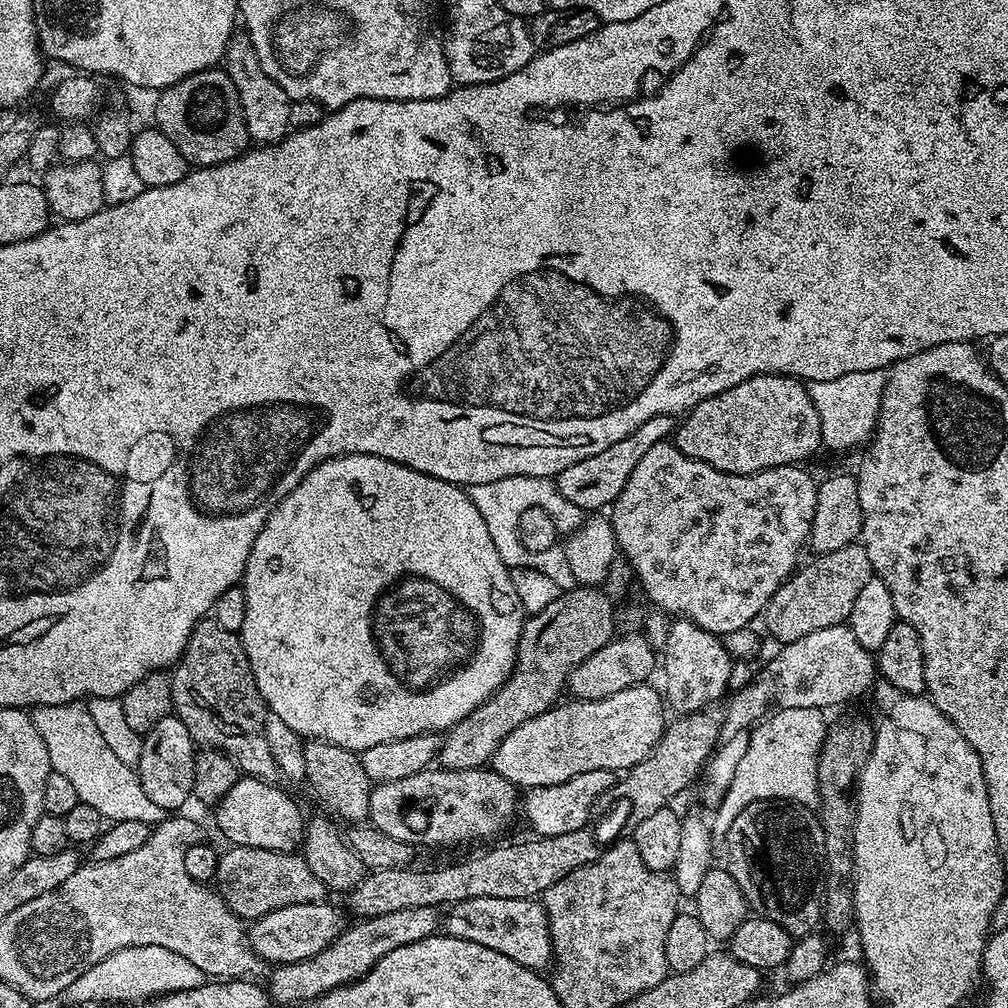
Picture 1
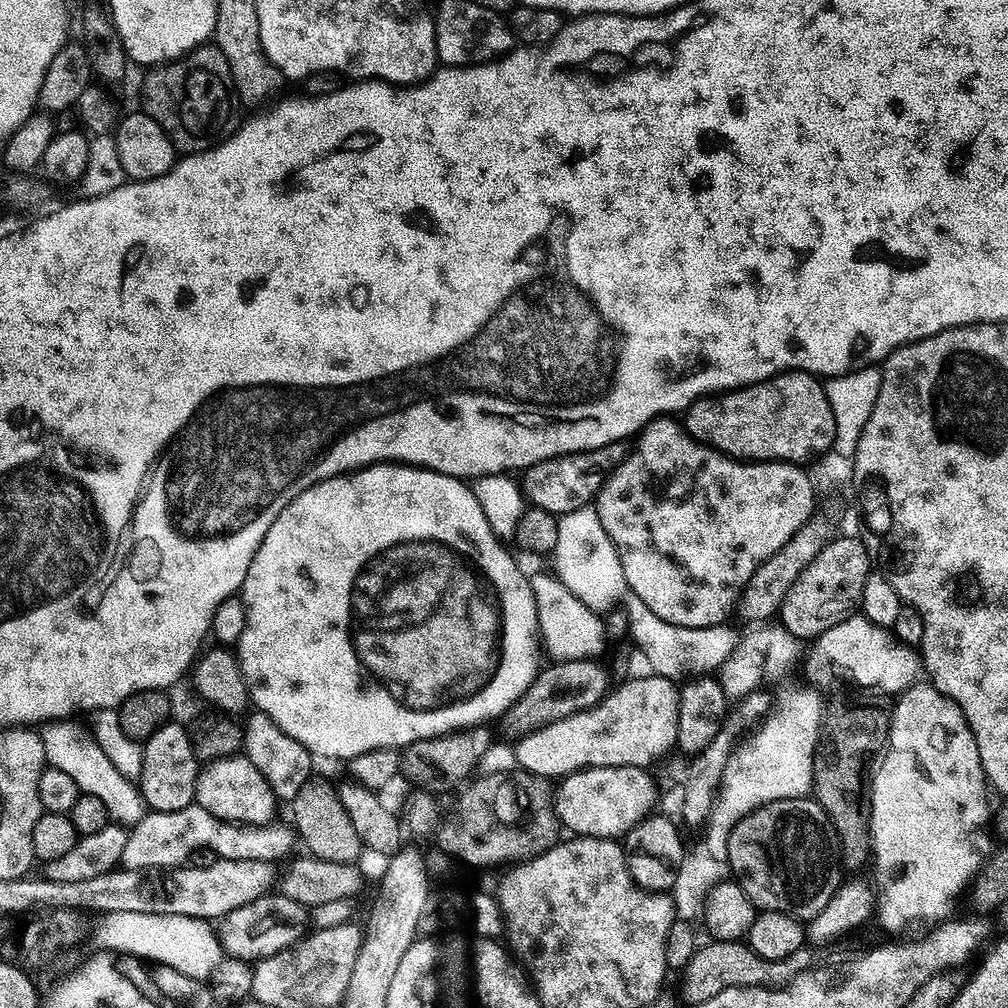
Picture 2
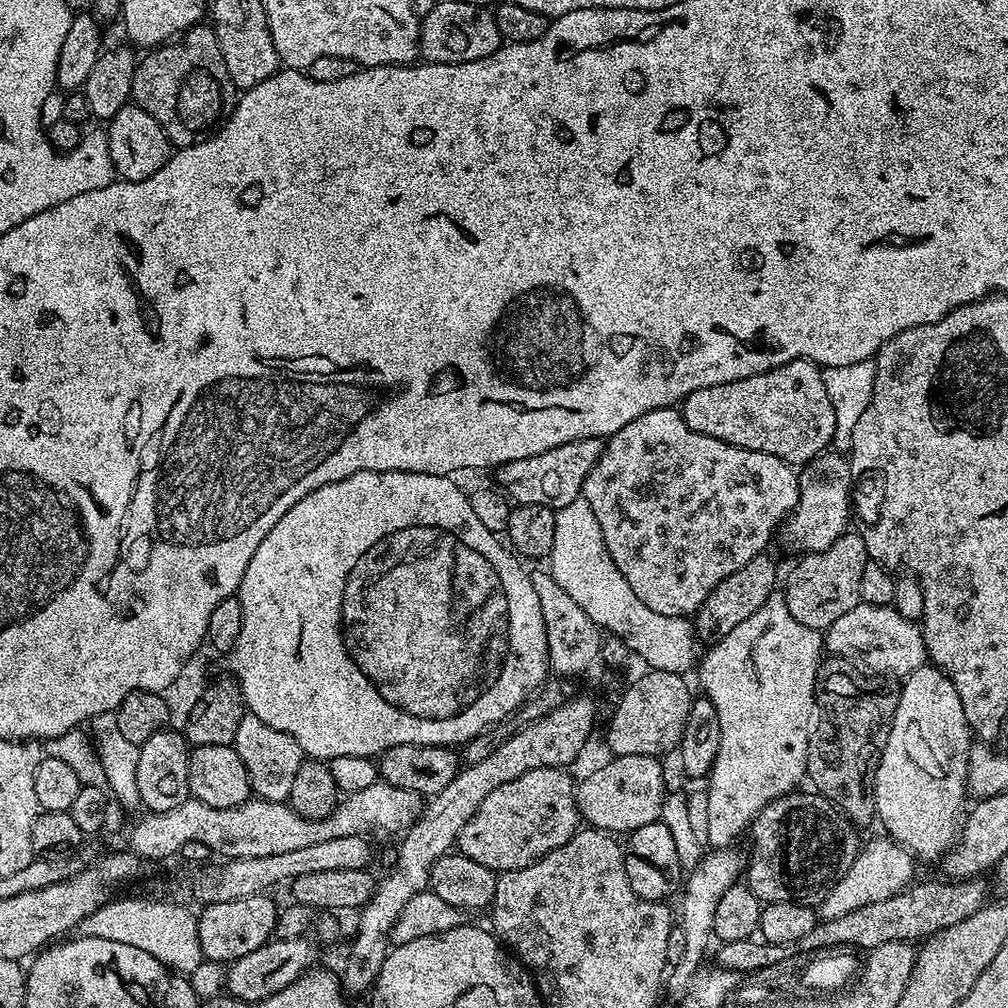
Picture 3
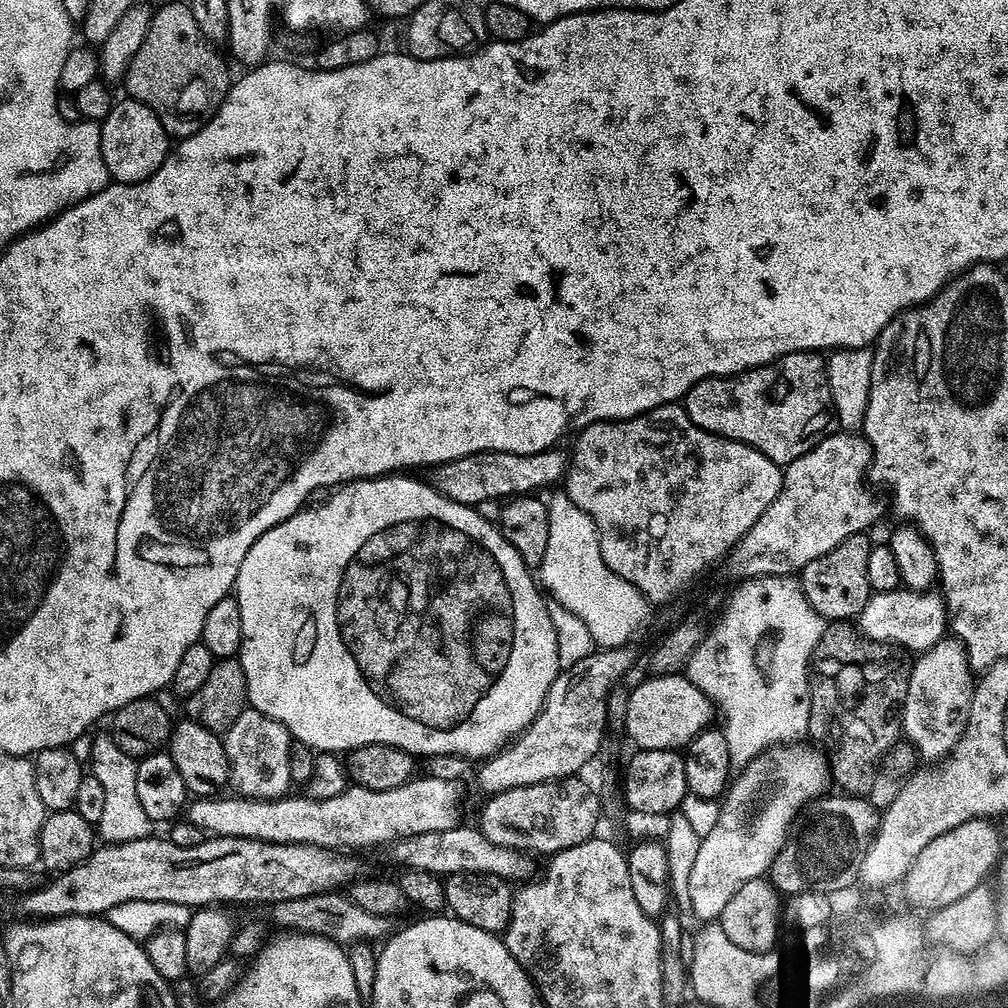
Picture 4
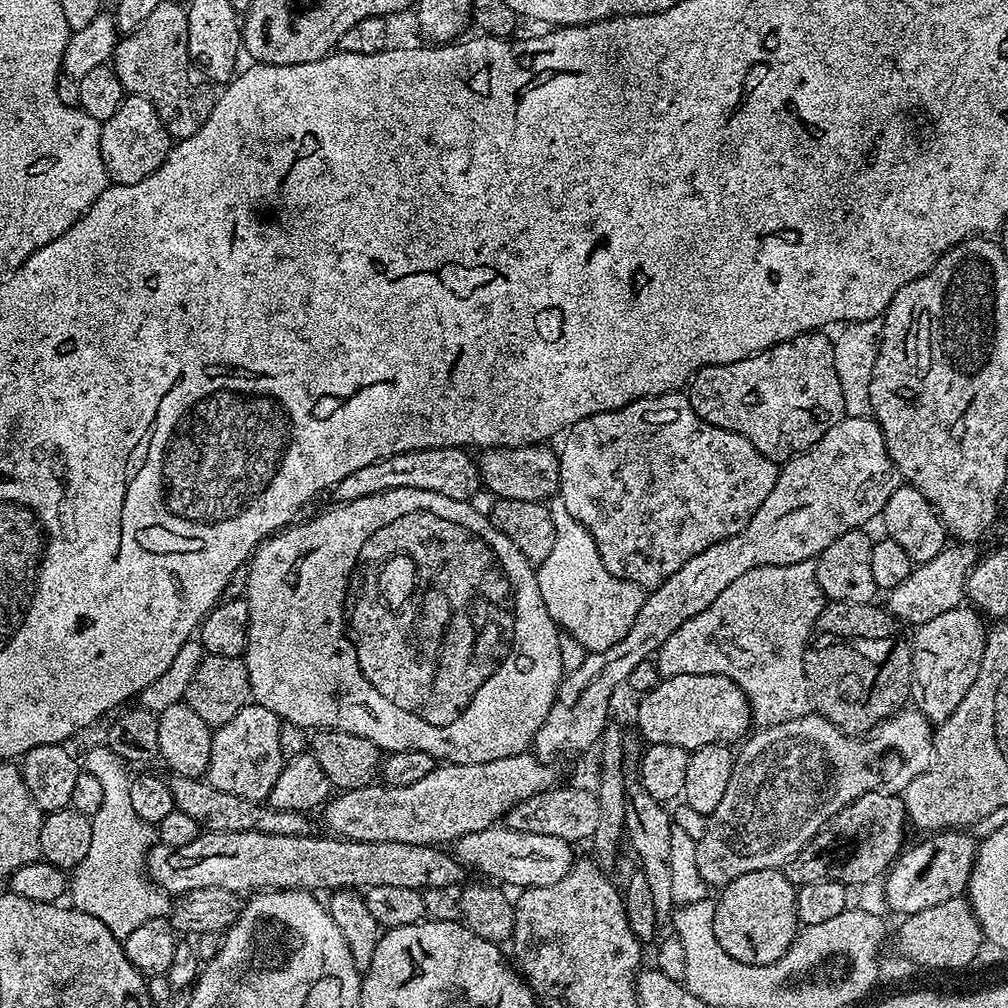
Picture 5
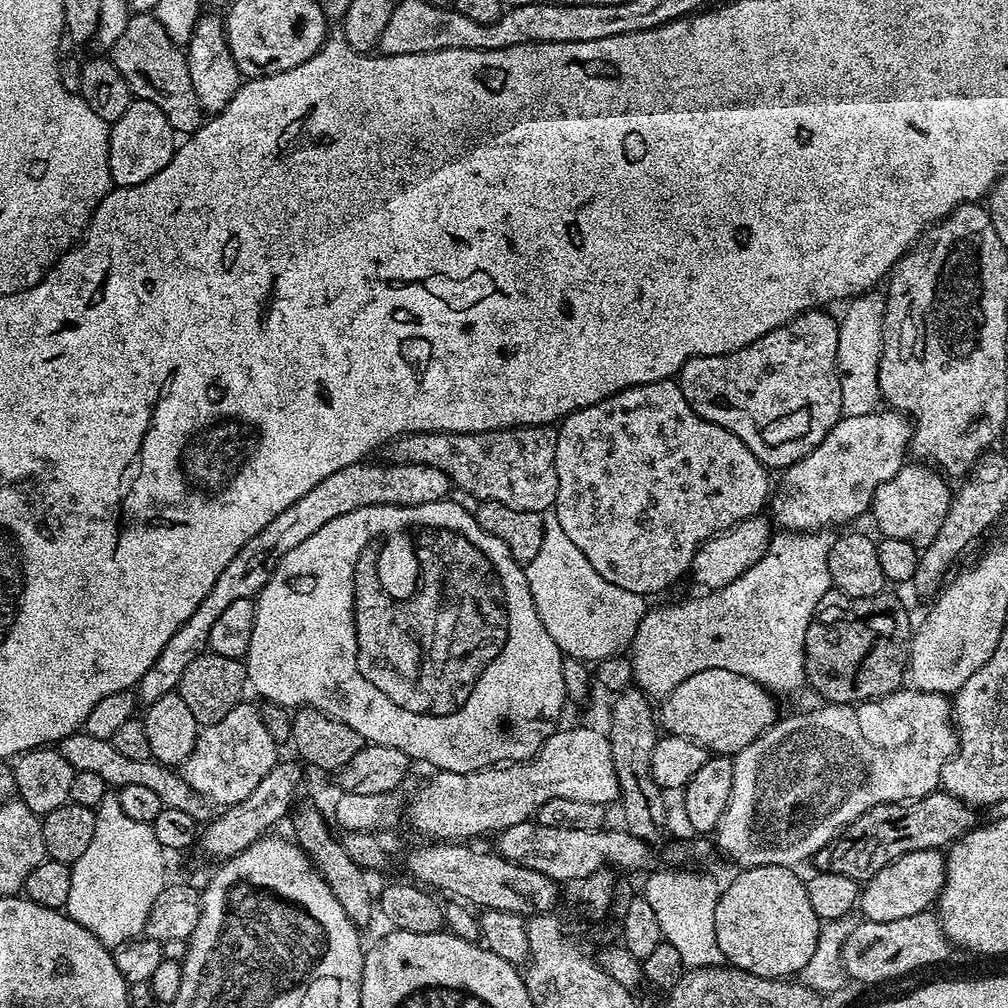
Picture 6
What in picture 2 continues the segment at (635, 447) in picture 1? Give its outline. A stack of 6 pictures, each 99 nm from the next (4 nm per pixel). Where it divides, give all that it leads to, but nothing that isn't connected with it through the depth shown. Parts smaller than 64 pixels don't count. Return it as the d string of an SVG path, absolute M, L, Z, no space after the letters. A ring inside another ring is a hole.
M623 440L598 446L594 450L575 452L569 456L555 456L546 462L523 469L522 490L531 507L555 512L557 517L566 515L570 510L587 508L595 501L602 490L606 478L622 463L630 451Z

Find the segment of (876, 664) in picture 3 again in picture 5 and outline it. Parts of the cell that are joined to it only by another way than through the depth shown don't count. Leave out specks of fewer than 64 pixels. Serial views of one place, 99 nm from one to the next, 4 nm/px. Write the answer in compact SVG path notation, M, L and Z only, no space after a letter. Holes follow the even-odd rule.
M952 542L940 551L938 558L915 565L910 578L887 593L886 608L905 625L919 626L938 618L940 614L946 614L946 610L961 607L966 600L968 576L982 556L982 552L976 548L979 547L972 542Z

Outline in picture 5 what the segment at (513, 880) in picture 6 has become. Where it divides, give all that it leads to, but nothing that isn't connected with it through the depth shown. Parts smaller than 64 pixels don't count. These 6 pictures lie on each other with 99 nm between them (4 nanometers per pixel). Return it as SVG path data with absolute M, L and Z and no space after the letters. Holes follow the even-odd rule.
M204 830L190 846L175 848L153 843L148 852L148 875L160 891L169 894L187 894L203 888L221 888L237 894L289 888L367 890L374 886L455 889L466 880L465 865L451 851L430 844L371 844L323 835L288 837L254 831L220 833Z

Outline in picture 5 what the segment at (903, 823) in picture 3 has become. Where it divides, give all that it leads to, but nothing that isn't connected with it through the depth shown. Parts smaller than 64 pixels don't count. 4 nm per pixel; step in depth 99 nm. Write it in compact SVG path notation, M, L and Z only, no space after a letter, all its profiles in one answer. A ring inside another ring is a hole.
M961 606L954 610L946 610L938 618L931 619L915 629L911 637L912 644L912 696L915 697L915 707L929 722L943 722L948 720L958 704L966 698L966 690L974 686L974 678L978 678L979 667L982 666L983 652L986 643L985 621L981 613L972 606Z

